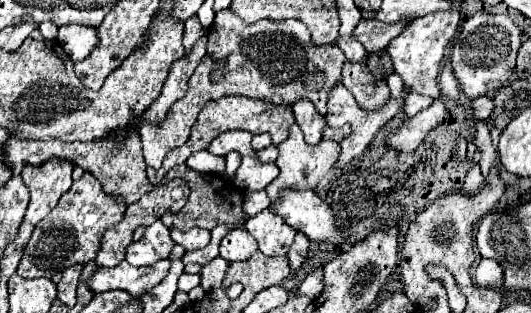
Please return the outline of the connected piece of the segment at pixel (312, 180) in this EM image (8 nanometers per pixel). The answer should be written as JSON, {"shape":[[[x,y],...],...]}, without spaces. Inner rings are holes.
{"shape":[[[293,124],[289,128],[289,138],[285,142],[281,142],[277,146],[277,150],[279,150],[279,156],[277,156],[275,164],[279,168],[279,176],[265,188],[271,202],[277,202],[279,196],[283,194],[283,190],[313,190],[325,178],[325,174],[333,168],[341,148],[337,142],[331,142],[331,140],[321,140],[319,144],[311,146],[305,142],[301,128],[297,124]]]}

